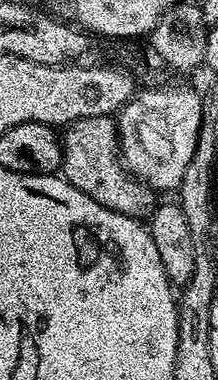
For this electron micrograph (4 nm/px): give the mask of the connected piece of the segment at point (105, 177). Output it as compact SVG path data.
M101 115L100 117L78 119L65 128L61 141L60 174L62 178L72 185L76 185L76 189L80 189L80 193L92 197L92 201L100 201L100 205L104 205L116 213L135 217L149 216L156 203L155 192L126 170L120 158L118 125L111 116Z

